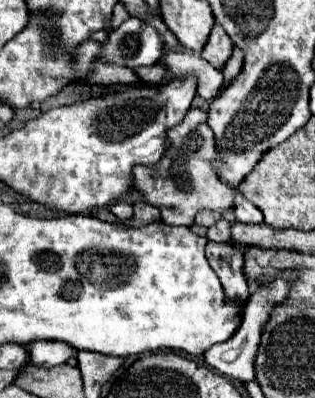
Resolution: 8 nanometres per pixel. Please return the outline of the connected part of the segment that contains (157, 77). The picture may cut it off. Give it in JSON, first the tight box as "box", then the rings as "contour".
{"box":[133,63,165,83],"contour":[[[161,63],[149,65],[149,67],[141,67],[141,69],[133,69],[135,75],[143,81],[143,83],[159,83],[165,77],[165,69],[161,67]]]}

